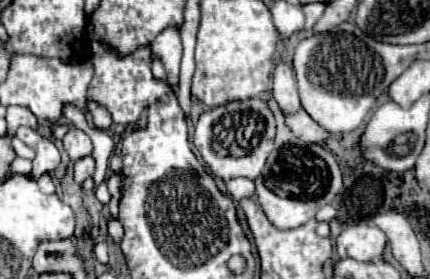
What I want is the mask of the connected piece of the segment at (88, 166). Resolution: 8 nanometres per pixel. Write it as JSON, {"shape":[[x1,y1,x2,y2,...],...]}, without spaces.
{"shape":[[93,157,77,159,73,169,75,169,75,181,77,181,77,183,83,183,87,177,93,175,93,171,95,171,95,161,93,161]]}

